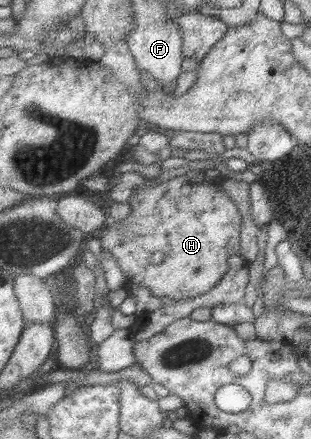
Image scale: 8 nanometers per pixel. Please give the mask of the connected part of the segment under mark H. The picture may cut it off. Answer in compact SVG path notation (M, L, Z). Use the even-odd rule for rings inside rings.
M171 172L162 179L157 186L151 187L147 185L134 186L130 199L128 200L129 206L131 207L131 213L125 219L119 221L109 220L107 224L107 230L101 232L101 244L105 254L113 255L120 269L125 276L125 285L123 288L129 293L131 288L127 285L140 285L149 288L151 294L157 299L171 298L177 301L186 301L189 299L195 299L205 293L212 291L213 288L220 284L220 281L224 279L227 271L231 270L230 258L235 255L241 255L241 224L243 224L243 218L241 218L241 212L237 208L237 204L231 200L230 196L227 195L223 190L217 189L216 182L202 181L200 183L192 183L184 175L178 176L176 173ZM155 252L163 253L163 261L161 263L151 263L151 256Z

